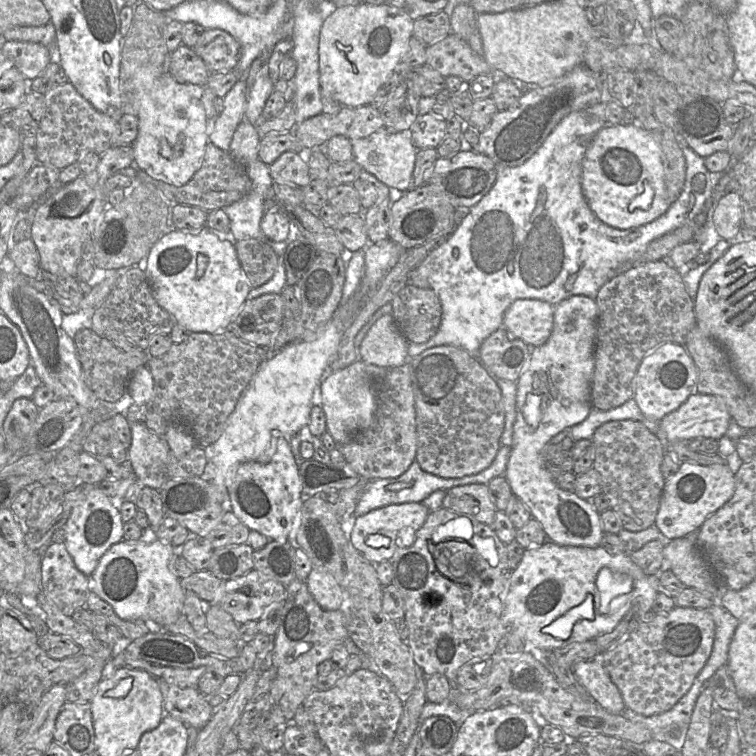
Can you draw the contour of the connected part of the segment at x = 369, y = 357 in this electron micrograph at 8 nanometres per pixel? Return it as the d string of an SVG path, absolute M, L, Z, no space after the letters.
M391 313L382 315L371 326L359 347L359 358L383 368L393 368L410 361L409 342L400 332Z

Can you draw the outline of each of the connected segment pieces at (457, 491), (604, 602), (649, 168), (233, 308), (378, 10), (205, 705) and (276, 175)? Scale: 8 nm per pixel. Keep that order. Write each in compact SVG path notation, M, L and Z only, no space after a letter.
M467 484L447 490L442 507L486 525L493 523L498 511L486 484Z
M602 568L596 579L595 608L602 614L612 614L631 600L633 579L624 572Z
M606 124L593 138L582 160L581 187L589 208L605 224L633 229L657 219L671 205L659 143L637 124Z
M203 227L173 230L163 235L150 250L145 273L153 295L174 322L191 333L224 332L248 300L251 287L234 244L231 233Z
M360 2L355 6L335 7L323 21L319 39L319 81L323 92L341 106L371 104L377 91L391 76L408 50L413 35L413 20L389 4Z
M157 678L163 696L164 711L187 727L203 729L213 712L205 695L197 687L181 688Z
M284 152L270 166L273 182L304 188L310 182L309 168L304 154Z

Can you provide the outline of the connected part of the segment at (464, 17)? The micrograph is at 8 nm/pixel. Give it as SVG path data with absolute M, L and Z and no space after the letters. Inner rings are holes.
M471 4L457 5L452 15L451 32L467 41L474 52L483 56L483 45L480 31L476 23L478 14Z

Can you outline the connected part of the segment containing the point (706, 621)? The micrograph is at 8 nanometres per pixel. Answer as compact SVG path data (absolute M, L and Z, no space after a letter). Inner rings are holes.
M675 606L669 612L646 613L638 619L641 625L625 638L618 638L596 655L611 681L619 689L624 706L634 713L651 717L673 708L689 691L695 678L707 662L713 648L715 623L708 609Z

